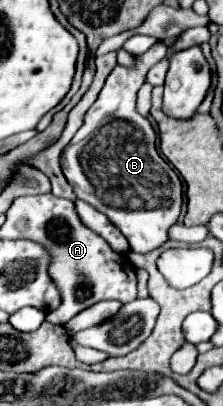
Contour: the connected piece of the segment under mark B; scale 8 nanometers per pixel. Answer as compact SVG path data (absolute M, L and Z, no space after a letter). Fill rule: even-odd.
M159 41L155 43L147 53L137 55L137 65L135 67L123 67L117 65L111 75L105 81L105 87L101 89L97 101L89 107L85 113L85 121L81 129L75 133L71 143L63 149L61 153L61 169L67 181L71 183L77 199L87 201L93 205L97 211L107 215L107 219L125 235L125 239L131 245L133 253L149 253L157 247L161 247L165 241L169 241L169 229L177 223L181 215L181 205L183 205L183 185L175 169L159 155L157 151L157 135L149 123L149 119L141 117L135 109L135 95L139 87L145 83L147 71L159 63L167 55L167 47ZM113 121L125 121L117 125L135 125L135 127L107 127L115 125Z

